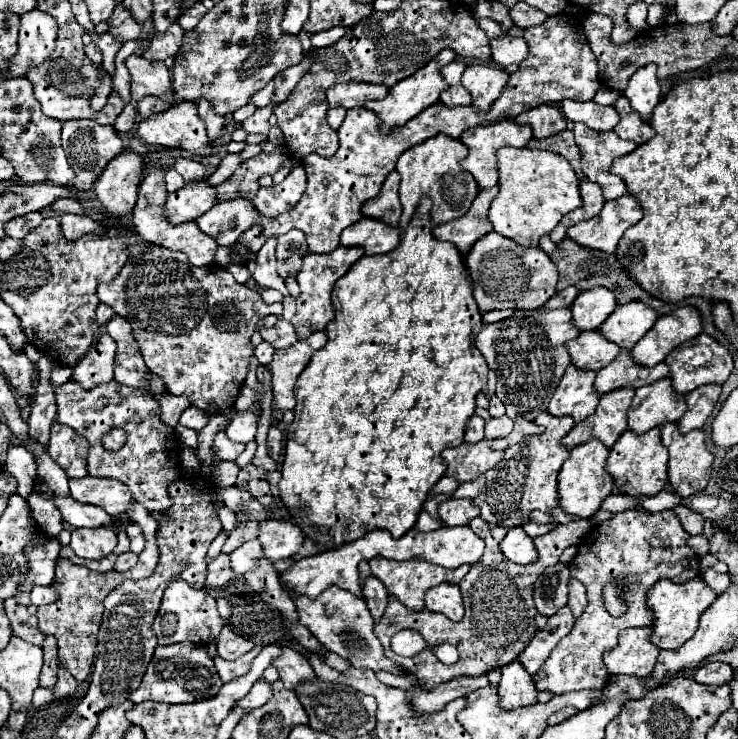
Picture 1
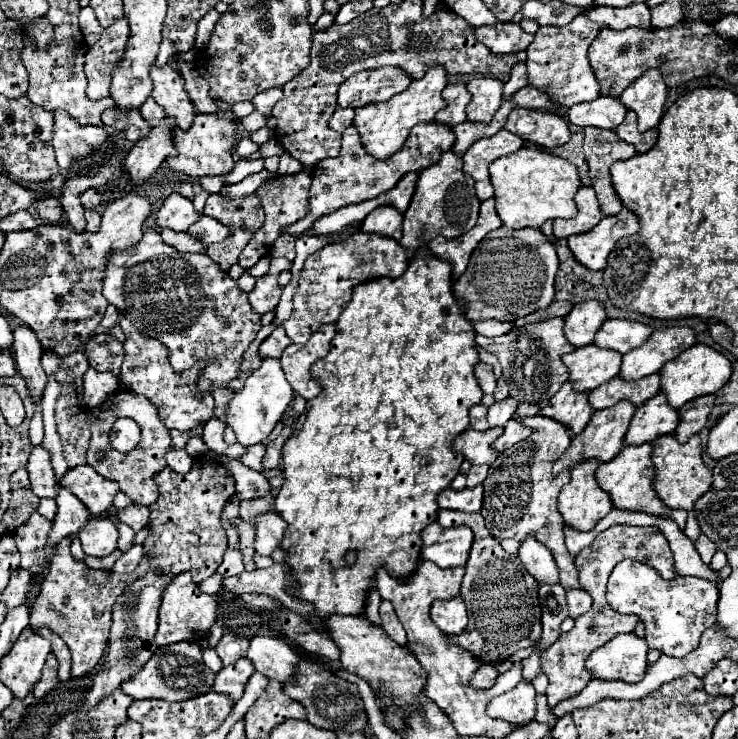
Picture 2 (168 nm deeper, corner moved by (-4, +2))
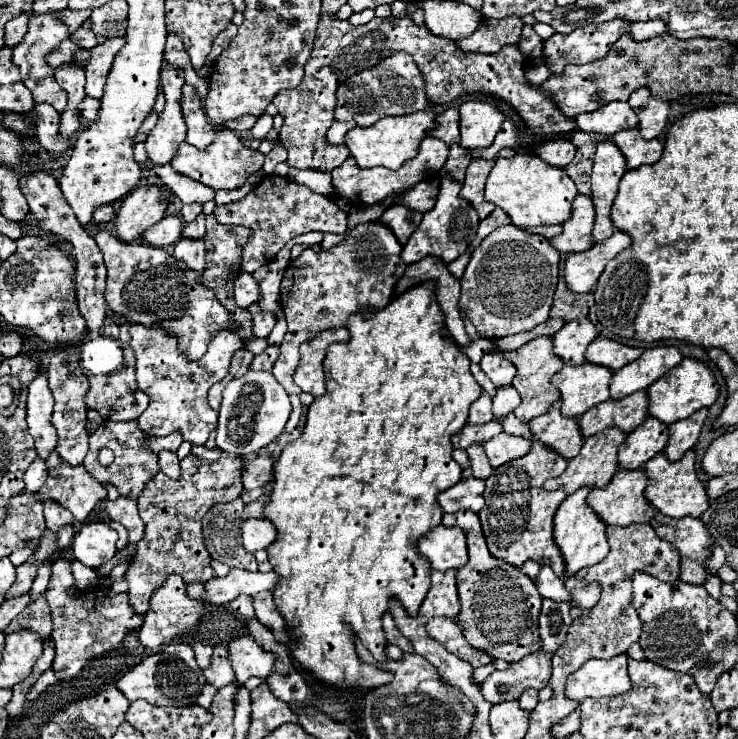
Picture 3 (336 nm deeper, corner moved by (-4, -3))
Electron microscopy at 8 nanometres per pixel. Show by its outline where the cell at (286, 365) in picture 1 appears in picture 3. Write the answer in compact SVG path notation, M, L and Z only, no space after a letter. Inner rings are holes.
M340 327L340 329L326 329L322 333L318 333L314 339L306 341L300 345L300 363L294 371L294 383L318 397L326 393L326 385L324 385L324 371L322 371L322 359L326 355L326 347L330 343L344 343L348 341L348 329Z

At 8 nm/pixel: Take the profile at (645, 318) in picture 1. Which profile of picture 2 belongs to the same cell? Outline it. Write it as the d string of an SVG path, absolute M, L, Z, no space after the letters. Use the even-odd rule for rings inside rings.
M606 320L602 328L598 330L594 344L600 348L616 350L620 354L626 354L638 346L642 346L652 334L650 326L644 326L640 322L632 320Z

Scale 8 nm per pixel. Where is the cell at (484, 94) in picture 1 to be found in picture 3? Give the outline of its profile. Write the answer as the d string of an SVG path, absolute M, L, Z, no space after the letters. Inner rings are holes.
M468 99L460 105L460 133L466 149L488 147L504 121L502 111L486 99Z

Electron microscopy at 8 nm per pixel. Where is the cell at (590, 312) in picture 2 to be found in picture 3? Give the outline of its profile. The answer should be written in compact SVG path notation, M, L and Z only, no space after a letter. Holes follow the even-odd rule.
M586 317L576 319L576 321L568 321L552 339L554 339L554 353L558 353L558 357L564 359L564 363L568 365L580 365L584 363L584 353L586 347L598 337L598 331L594 327L594 323Z

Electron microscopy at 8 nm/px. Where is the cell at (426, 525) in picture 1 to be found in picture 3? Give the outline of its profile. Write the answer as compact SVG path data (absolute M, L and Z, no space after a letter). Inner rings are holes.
M458 511L446 513L442 517L446 527L460 527L466 531L468 539L468 563L458 569L458 595L462 599L462 609L458 613L458 623L464 629L466 641L486 651L492 659L504 659L510 663L520 661L522 657L536 653L540 649L540 635L538 635L538 615L542 597L534 585L534 581L524 575L518 567L508 565L502 559L496 559L484 541L480 519L474 513Z

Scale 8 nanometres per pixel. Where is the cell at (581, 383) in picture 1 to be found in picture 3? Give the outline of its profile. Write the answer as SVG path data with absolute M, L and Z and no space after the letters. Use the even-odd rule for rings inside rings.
M556 401L548 413L542 417L534 417L530 421L532 433L544 441L544 445L552 447L560 455L566 455L566 459L576 457L576 453L582 447L582 433L576 417L564 417L560 413L560 401Z

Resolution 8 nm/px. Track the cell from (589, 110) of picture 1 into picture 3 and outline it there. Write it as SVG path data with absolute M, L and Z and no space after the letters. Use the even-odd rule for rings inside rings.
M608 103L604 107L600 107L598 111L590 111L590 113L580 113L576 115L576 127L580 131L586 133L600 133L600 135L614 135L622 129L628 127L636 127L638 123L636 113L630 109L628 103Z

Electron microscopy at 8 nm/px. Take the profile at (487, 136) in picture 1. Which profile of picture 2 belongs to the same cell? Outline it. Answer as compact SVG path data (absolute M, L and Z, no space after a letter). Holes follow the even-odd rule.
M500 130L492 138L482 138L474 142L468 152L464 154L464 170L474 178L474 188L480 200L488 200L494 196L494 188L490 184L488 166L500 156L506 156L510 152L516 152L522 148L522 138L516 134L510 134L508 130Z

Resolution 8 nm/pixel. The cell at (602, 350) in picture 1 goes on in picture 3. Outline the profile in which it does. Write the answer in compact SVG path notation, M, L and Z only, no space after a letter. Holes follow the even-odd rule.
M594 363L564 365L552 377L552 383L562 393L562 415L580 417L590 407L606 401L610 397L612 373L612 369Z

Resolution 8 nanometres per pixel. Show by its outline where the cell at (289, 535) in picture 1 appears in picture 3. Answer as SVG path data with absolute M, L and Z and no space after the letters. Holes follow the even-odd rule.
M246 519L242 525L242 541L246 551L256 553L268 549L276 539L276 527L268 519Z

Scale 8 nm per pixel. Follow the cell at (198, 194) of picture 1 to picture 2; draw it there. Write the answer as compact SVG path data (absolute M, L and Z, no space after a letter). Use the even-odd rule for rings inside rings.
M170 194L158 210L156 224L160 228L170 228L174 232L186 232L198 218L200 214L194 210L190 200L186 200L180 194Z

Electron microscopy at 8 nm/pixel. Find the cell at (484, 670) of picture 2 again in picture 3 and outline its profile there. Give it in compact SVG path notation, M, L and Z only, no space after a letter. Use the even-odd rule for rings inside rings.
M532 653L518 663L512 663L506 671L494 671L482 685L480 691L486 701L500 703L500 701L514 701L520 697L522 689L534 687L542 689L540 685L548 685L552 673L552 655L548 653Z

